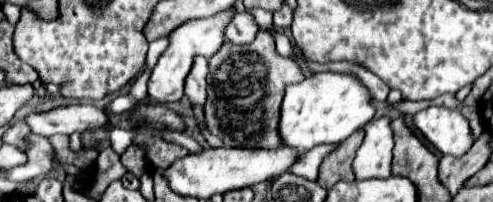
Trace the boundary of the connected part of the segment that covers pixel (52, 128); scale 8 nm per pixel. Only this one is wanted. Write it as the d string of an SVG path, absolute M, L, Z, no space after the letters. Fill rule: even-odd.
M72 104L64 108L54 108L50 112L30 112L26 124L34 134L74 134L88 132L110 124L110 116L92 104Z

